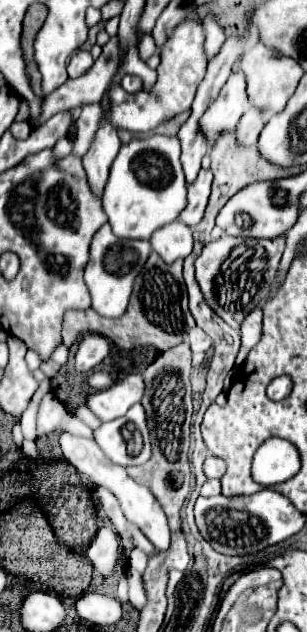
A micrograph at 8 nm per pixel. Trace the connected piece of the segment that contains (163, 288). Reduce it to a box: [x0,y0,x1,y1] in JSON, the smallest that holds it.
[63,253,195,351]

